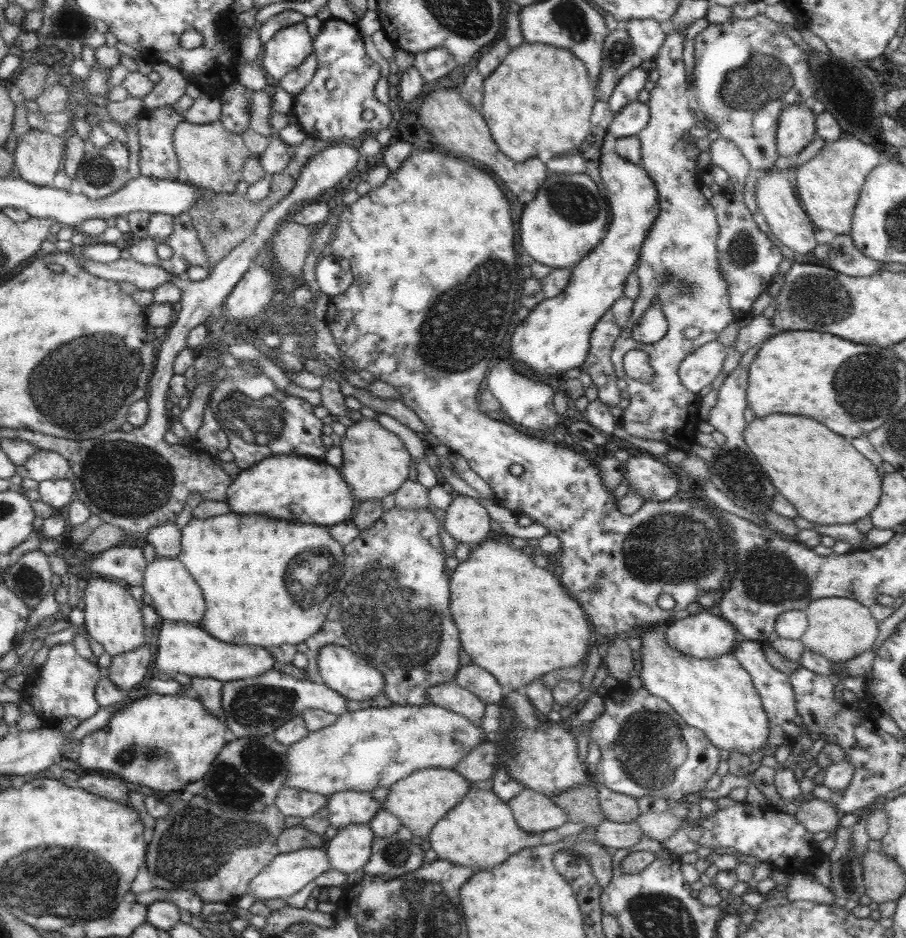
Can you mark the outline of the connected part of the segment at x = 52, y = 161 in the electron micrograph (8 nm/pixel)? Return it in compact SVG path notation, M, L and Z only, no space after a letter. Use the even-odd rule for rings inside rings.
M31 128L28 134L17 140L13 158L20 176L30 184L50 187L56 172L60 170L67 136L60 137Z

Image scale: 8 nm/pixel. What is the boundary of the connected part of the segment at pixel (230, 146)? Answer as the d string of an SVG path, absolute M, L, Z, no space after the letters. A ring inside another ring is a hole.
M220 119L210 124L180 122L174 128L173 144L178 165L193 185L212 190L216 194L234 194L236 184L242 180L244 161L252 155L242 141L242 134L228 131Z

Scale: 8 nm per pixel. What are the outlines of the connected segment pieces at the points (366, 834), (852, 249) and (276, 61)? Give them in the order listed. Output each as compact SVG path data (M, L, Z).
M348 824L334 838L325 840L324 848L332 868L348 875L358 872L368 862L373 840L369 824Z
M848 234L836 235L828 243L828 267L848 276L874 276L882 272L882 261L877 261L860 252Z
M306 23L280 29L264 46L263 70L280 80L285 74L299 67L313 53L312 36Z

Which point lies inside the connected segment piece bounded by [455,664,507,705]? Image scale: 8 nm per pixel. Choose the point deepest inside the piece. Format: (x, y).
(475, 679)

